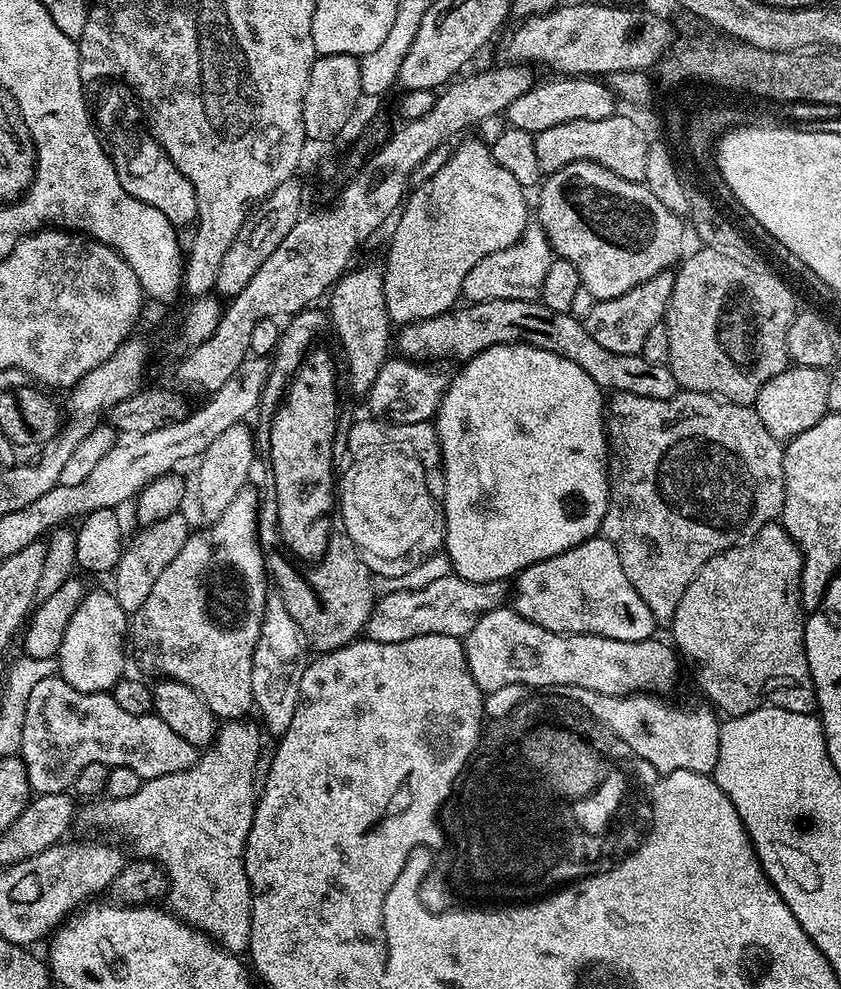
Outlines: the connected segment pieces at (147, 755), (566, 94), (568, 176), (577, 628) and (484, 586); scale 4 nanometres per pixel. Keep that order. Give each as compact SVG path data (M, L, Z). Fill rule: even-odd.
M55 674L42 679L27 699L18 755L26 766L33 793L45 796L68 792L82 766L90 766L90 762L102 762L109 768L130 766L145 781L194 766L198 750L174 734L160 716L126 714L111 694L74 690Z
M560 76L552 79L556 80L548 80L545 84L533 83L532 88L526 90L526 94L521 94L514 98L514 102L510 102L506 120L511 127L535 134L542 130L550 130L550 126L558 126L562 122L602 122L602 118L617 115L617 97L603 79L590 76Z
M579 160L578 162L570 162L566 166L562 166L556 172L547 173L539 185L539 192L540 201L537 204L535 201L534 204L535 219L538 221L540 227L544 229L544 233L548 235L548 240L552 243L553 253L561 260L574 262L574 266L580 275L581 289L585 293L589 292L592 295L591 299L593 301L618 298L618 294L626 294L626 290L634 290L634 286L638 286L642 282L654 278L659 272L671 269L681 259L682 251L680 252L680 247L684 244L685 221L681 217L675 216L670 210L666 210L666 206L662 206L662 202L658 202L658 198L654 198L654 194L650 194L647 184L639 180L627 180L610 170L606 170L606 166L595 164L589 160Z
M603 538L583 540L578 546L554 558L546 558L522 570L515 577L514 587L510 592L510 604L524 620L534 622L551 632L562 632L565 636L594 634L602 638L614 638L618 642L642 642L653 639L655 632L652 631L657 631L658 628L654 614L650 614L646 602L638 598L638 590L634 590L634 586L630 586L626 579L622 562L618 562L618 550L614 550L610 541Z
M447 574L430 581L420 590L392 592L377 599L368 619L367 637L380 642L402 642L426 634L446 634L466 637L470 630L488 612L501 607L509 595L510 588L505 581L466 582L461 576Z

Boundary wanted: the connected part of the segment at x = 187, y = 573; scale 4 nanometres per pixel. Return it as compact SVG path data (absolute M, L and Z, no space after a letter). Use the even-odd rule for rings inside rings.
M244 487L240 493L234 498L230 506L226 507L224 513L217 520L211 521L207 525L205 532L193 531L188 537L186 546L182 546L182 550L178 550L178 555L174 558L174 562L170 562L170 566L166 566L166 570L162 570L158 582L154 582L154 586L150 589L150 594L146 598L146 602L142 602L142 606L138 611L131 613L130 616L130 652L136 655L136 660L148 672L157 672L157 677L166 680L177 680L182 682L182 686L190 686L190 690L194 690L206 702L206 706L210 706L210 710L221 721L243 720L253 711L252 691L250 690L250 674L252 673L252 659L254 658L254 646L258 642L258 634L262 626L262 618L266 610L266 602L270 595L270 573L266 567L266 552L260 549L260 540L256 537L256 496L251 492L251 487Z

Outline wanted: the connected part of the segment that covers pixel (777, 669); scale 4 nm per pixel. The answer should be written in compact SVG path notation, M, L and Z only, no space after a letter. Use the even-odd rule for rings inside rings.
M773 522L762 526L762 530L744 543L714 554L714 558L698 570L694 582L686 586L686 594L682 594L678 610L674 610L670 640L677 653L692 663L697 686L721 713L724 711L725 717L750 714L767 707L795 712L812 712L816 708L816 691L804 649L806 613L800 606L803 565L800 547L794 538L790 538L783 523Z

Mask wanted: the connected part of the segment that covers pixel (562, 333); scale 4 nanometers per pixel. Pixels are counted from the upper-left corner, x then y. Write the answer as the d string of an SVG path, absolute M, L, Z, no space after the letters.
M502 298L469 303L464 307L468 308L460 306L440 316L403 325L400 330L401 353L415 360L452 360L460 356L461 361L466 361L495 344L529 344L550 350L562 358L570 358L570 362L574 362L574 366L582 366L582 370L586 370L602 390L629 392L655 400L669 400L678 391L674 374L667 364L646 362L646 358L638 354L614 354L603 349L594 342L594 338L590 338L583 319L575 320L572 312L550 310L550 306L541 304L539 299Z

